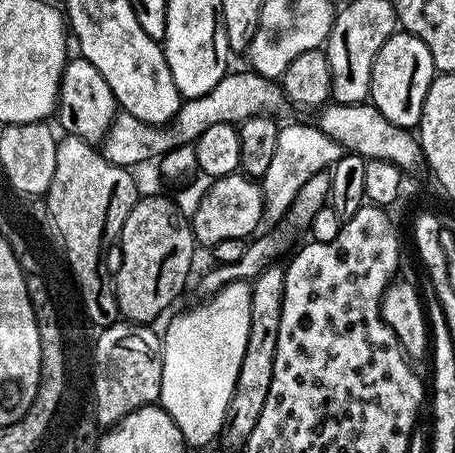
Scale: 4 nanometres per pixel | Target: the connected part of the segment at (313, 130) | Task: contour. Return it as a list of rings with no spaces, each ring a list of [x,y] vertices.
[[[291,123],[280,126],[272,162],[269,163],[268,170],[260,180],[264,220],[268,224],[271,222],[271,225],[282,222],[302,184],[309,179],[309,176],[332,166],[342,151],[340,145],[335,140],[329,139],[316,124]]]

